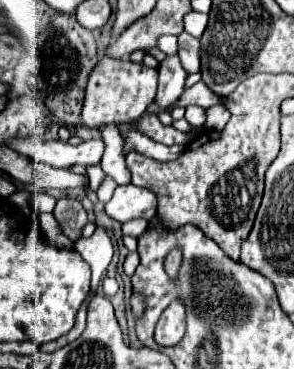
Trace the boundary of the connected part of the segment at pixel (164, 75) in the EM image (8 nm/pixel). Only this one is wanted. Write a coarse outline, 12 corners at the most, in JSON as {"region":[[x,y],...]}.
{"region":[[177,54],[159,64],[157,104],[169,108],[185,88]]}

